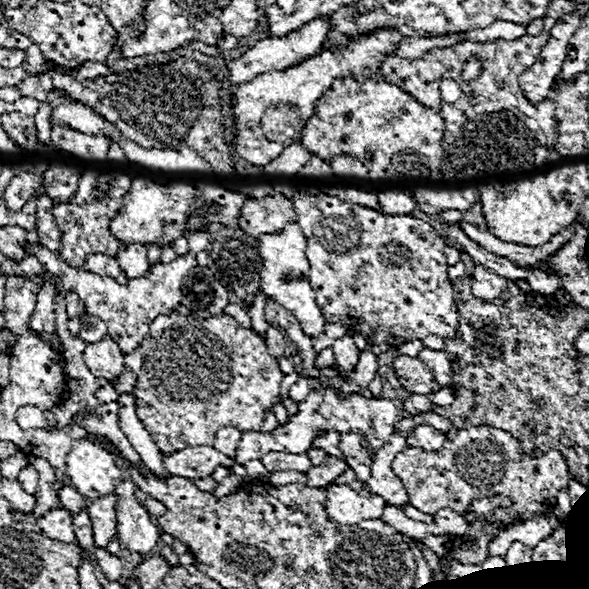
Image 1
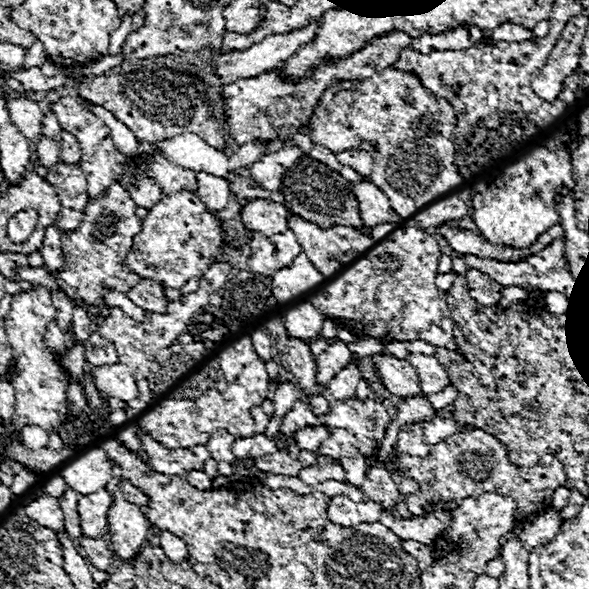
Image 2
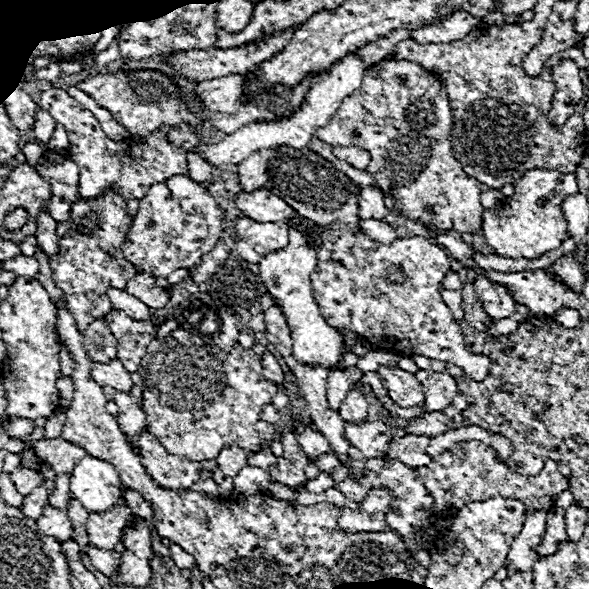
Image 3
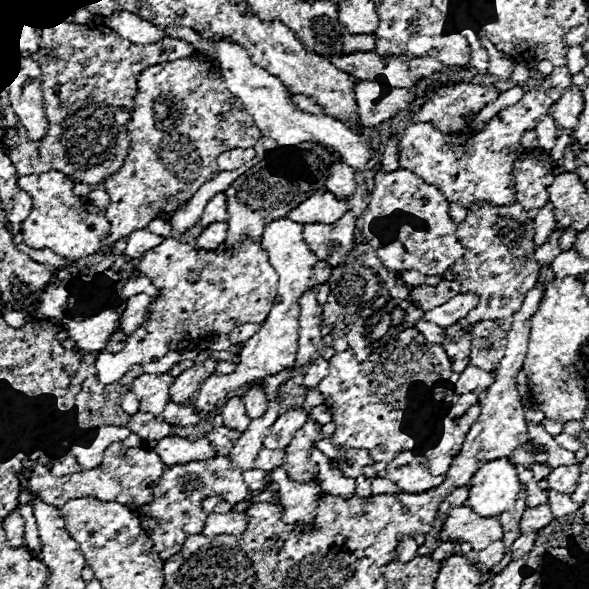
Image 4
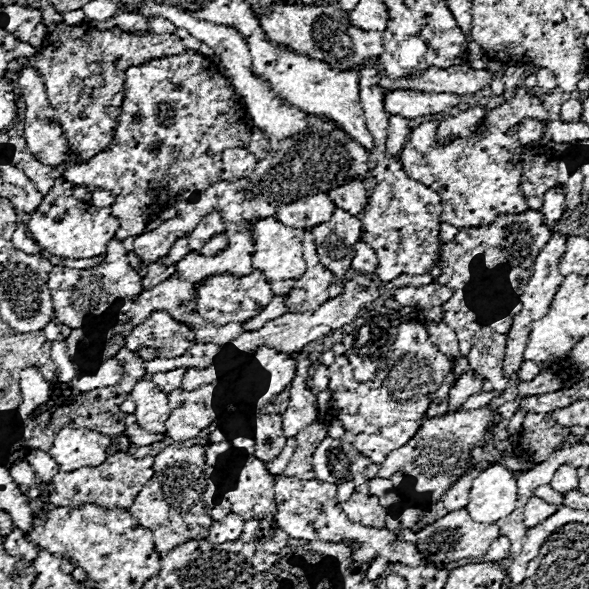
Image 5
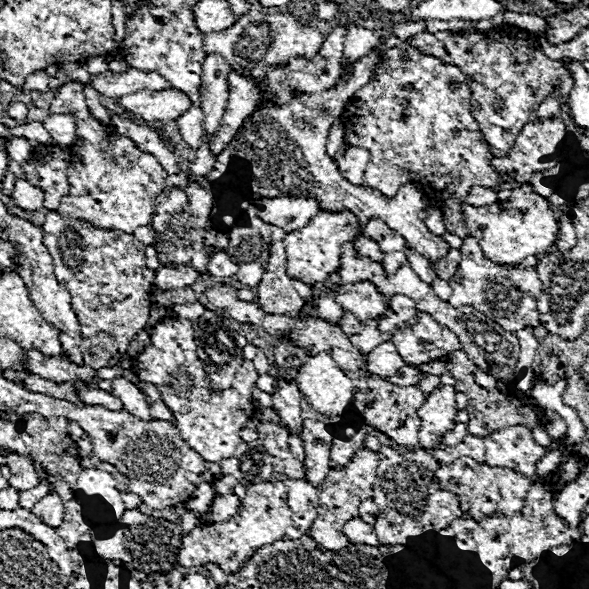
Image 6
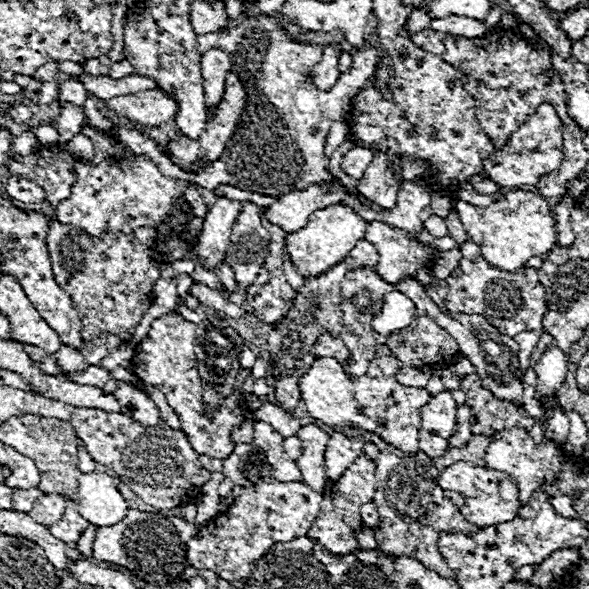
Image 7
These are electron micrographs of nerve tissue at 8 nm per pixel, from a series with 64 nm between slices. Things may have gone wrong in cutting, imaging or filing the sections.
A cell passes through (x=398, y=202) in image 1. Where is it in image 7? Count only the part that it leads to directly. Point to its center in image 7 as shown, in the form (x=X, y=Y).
(x=318, y=310)

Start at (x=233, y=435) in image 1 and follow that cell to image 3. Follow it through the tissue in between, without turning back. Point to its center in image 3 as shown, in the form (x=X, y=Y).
(x=231, y=460)

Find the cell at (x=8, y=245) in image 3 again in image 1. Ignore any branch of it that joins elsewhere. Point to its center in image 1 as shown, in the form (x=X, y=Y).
(x=12, y=242)

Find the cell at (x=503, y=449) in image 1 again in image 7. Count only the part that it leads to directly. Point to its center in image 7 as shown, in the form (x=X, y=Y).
(x=490, y=497)

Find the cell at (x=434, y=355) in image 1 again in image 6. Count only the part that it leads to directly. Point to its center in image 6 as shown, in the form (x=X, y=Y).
(x=437, y=416)

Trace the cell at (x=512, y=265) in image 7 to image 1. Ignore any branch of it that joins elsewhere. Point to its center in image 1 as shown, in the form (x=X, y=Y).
(x=545, y=193)

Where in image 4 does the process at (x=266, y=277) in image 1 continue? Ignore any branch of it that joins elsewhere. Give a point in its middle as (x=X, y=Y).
(x=275, y=346)

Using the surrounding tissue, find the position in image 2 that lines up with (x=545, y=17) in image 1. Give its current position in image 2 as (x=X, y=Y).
(x=555, y=20)

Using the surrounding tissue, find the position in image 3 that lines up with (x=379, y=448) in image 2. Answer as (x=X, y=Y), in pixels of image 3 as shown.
(x=386, y=458)

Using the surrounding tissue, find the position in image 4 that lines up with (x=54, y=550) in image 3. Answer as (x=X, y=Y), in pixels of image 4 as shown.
(x=534, y=550)

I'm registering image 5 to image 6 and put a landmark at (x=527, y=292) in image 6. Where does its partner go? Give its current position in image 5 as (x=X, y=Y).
(x=61, y=292)

